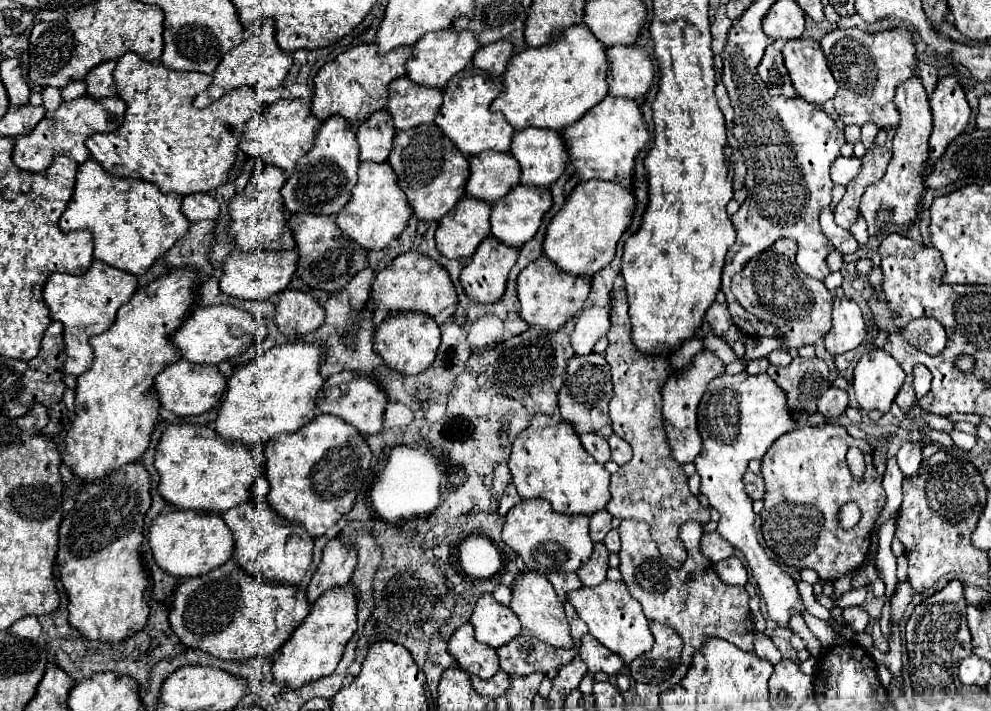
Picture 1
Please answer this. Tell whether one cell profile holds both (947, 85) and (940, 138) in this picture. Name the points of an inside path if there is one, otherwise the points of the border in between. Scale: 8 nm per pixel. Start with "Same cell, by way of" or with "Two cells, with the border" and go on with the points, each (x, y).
Same cell, by way of (935, 104)

